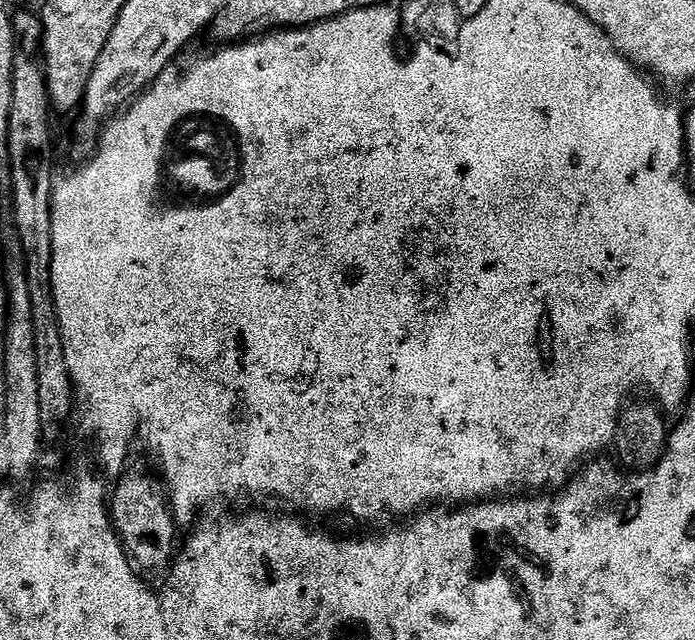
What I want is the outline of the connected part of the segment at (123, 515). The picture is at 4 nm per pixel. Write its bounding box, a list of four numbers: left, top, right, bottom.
[110,476,178,576]

